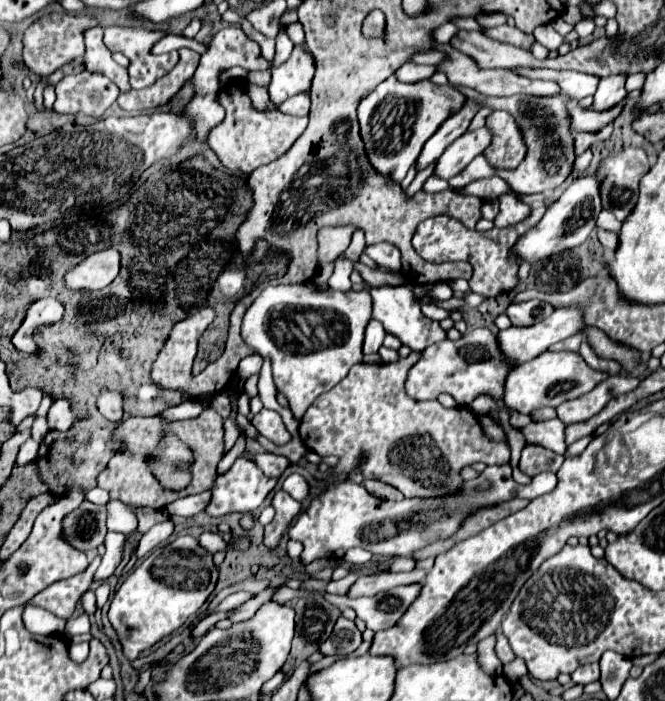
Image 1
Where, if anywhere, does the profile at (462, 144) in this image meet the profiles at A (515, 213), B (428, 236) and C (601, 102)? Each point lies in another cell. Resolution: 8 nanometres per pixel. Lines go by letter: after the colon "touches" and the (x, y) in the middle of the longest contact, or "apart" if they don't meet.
A: apart
B: apart
C: apart

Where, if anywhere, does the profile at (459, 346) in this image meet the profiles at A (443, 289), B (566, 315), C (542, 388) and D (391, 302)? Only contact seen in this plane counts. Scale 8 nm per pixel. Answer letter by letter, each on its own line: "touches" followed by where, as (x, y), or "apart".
A: apart
B: touches (500, 353)
C: touches (504, 381)
D: touches (432, 344)

